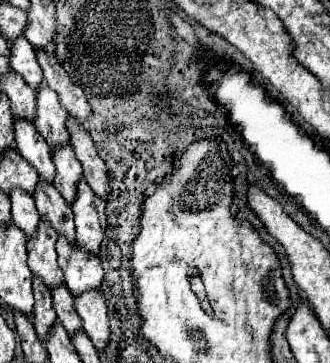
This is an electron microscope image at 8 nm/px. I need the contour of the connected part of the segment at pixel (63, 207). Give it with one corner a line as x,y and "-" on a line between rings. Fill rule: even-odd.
39,180
33,192
33,198
41,218
45,218
57,234
65,234
69,236
69,240
75,240
71,206
65,202
65,198
61,198
61,194
57,194
55,186
51,186
45,180

